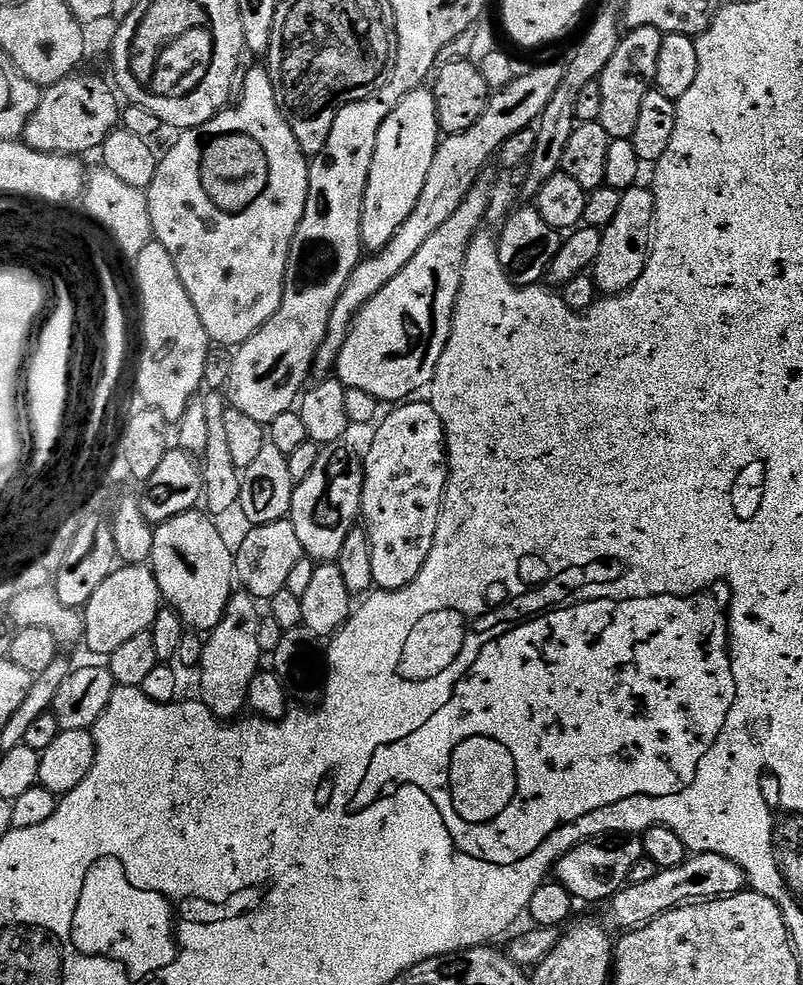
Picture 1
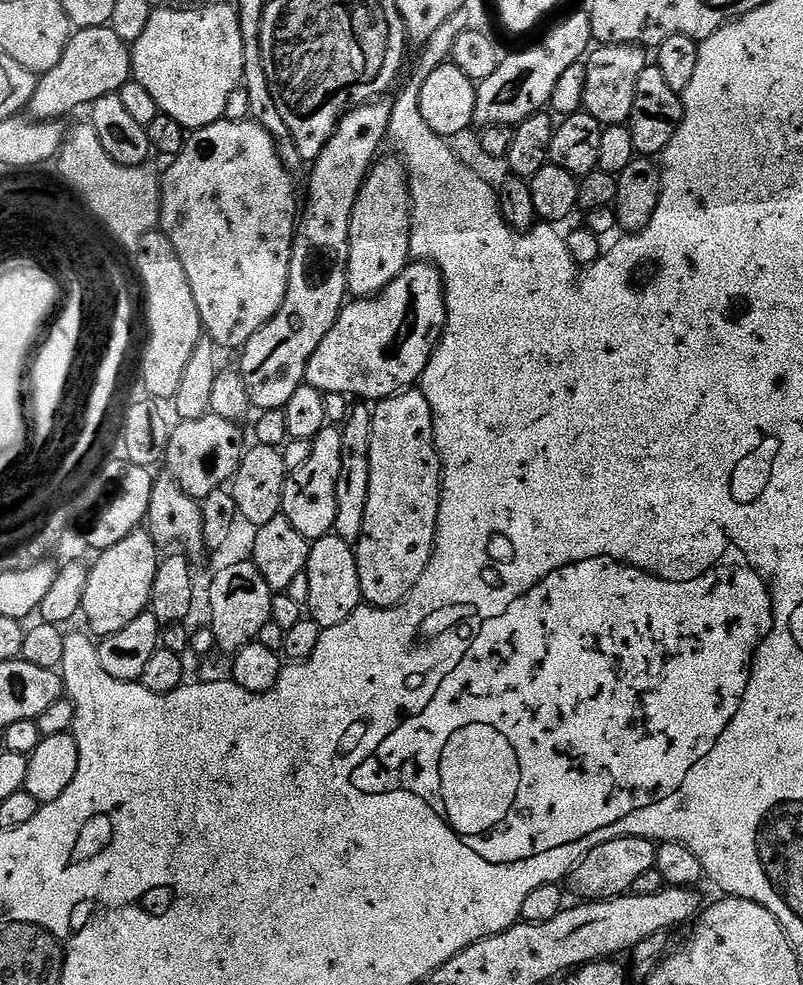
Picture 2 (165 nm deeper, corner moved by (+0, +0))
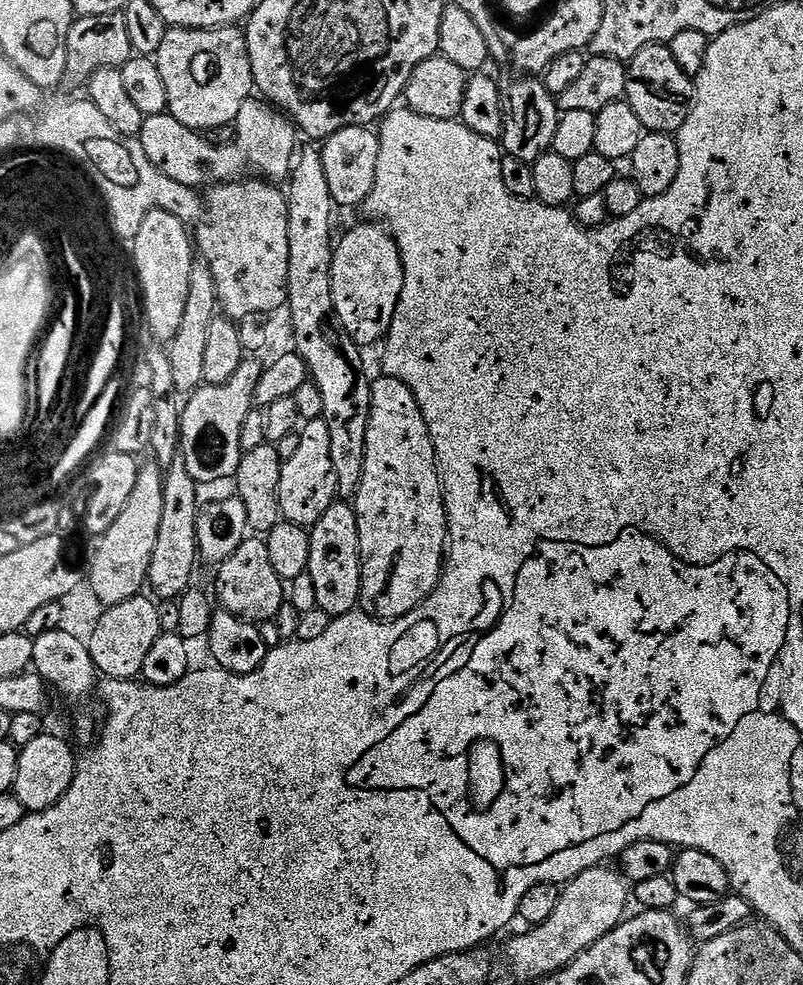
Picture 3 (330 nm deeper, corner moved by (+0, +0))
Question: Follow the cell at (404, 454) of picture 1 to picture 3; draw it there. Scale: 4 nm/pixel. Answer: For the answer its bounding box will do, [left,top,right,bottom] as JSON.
[354,376,448,620]

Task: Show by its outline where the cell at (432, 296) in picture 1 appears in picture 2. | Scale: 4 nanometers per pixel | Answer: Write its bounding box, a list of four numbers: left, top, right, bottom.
[305,262,447,402]

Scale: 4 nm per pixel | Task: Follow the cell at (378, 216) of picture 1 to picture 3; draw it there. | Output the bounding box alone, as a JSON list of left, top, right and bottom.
[330,222,404,349]

